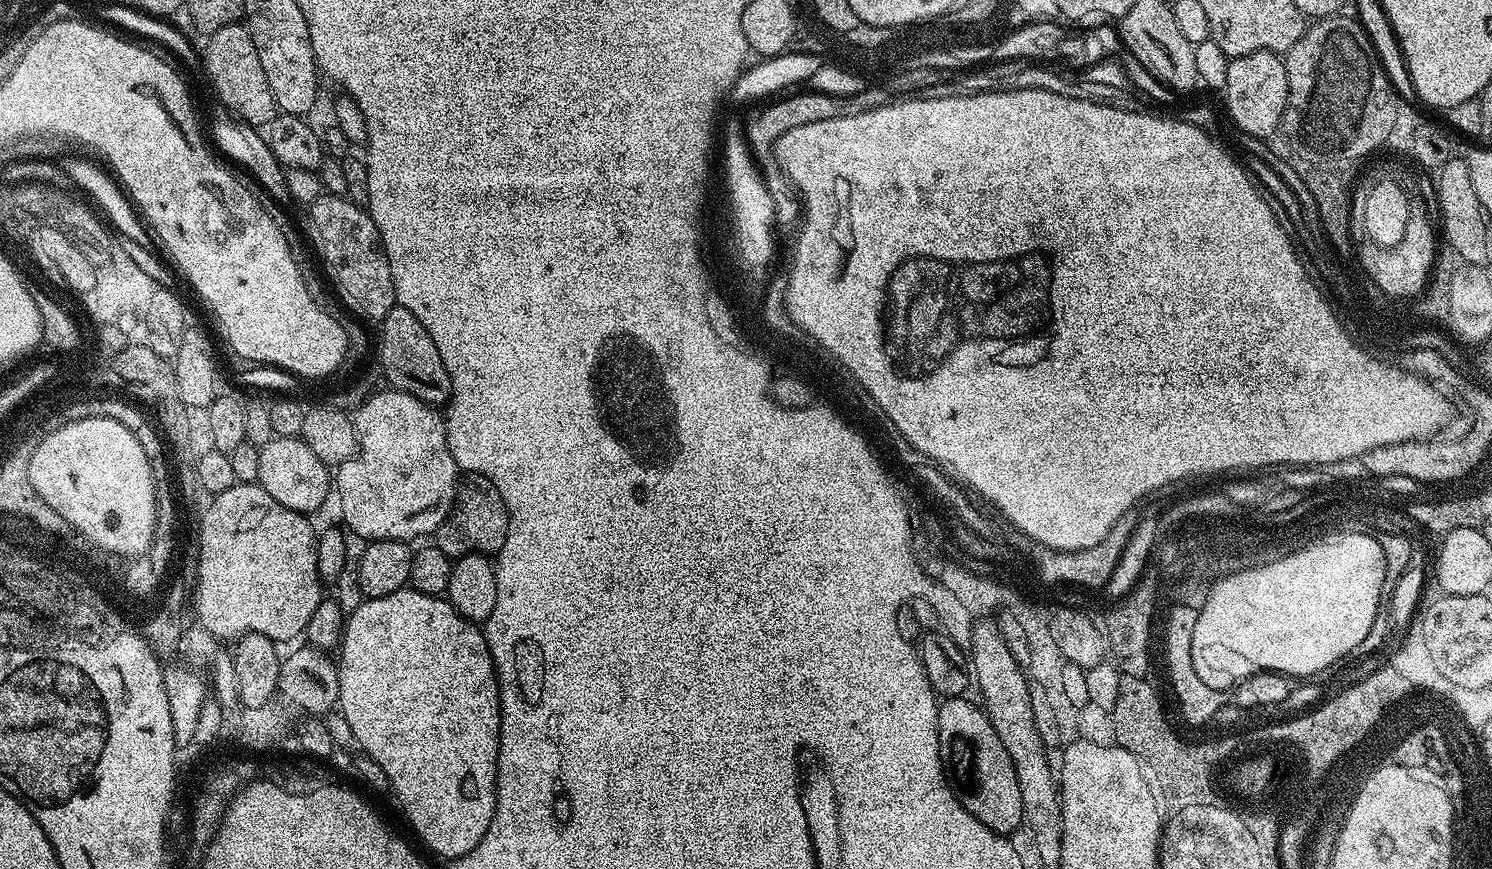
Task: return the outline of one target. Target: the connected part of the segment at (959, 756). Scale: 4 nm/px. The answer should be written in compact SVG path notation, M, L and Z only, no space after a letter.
M964 696L945 699L938 707L938 742L940 761L954 785L958 802L982 826L997 834L1011 834L1023 821L1022 790L1018 774L1002 738L988 720L979 703L971 704Z

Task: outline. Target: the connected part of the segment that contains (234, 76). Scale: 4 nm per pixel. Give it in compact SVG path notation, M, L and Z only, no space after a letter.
M240 22L222 26L222 30L211 33L207 40L208 45L204 50L202 48L202 69L208 75L217 98L229 108L225 109L235 119L249 126L266 126L277 116L278 109L247 27Z

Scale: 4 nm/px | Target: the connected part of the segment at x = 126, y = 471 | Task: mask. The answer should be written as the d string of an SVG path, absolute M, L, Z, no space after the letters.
M110 416L82 418L72 421L72 428L48 434L30 458L30 482L50 510L68 516L72 524L80 524L91 540L100 540L104 548L116 548L121 554L135 554L147 532L158 528L156 487L146 450L142 450L135 431L125 421L123 424L120 420L111 420Z

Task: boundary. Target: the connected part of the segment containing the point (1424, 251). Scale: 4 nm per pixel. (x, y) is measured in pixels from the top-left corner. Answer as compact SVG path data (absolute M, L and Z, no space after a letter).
M1415 194L1409 195L1408 205L1410 206L1410 218L1406 222L1406 230L1402 233L1402 242L1398 242L1398 246L1393 248L1384 248L1381 244L1373 244L1364 242L1364 245L1359 245L1360 264L1364 267L1364 272L1369 276L1371 283L1375 287L1387 290L1387 292L1396 292L1396 296L1408 296L1408 292L1417 292L1423 288L1429 287L1430 280L1428 275L1432 272L1432 263L1436 260L1436 236L1438 240L1438 232L1432 229L1432 220L1428 217L1428 204L1420 196Z

